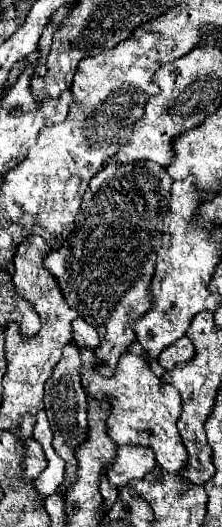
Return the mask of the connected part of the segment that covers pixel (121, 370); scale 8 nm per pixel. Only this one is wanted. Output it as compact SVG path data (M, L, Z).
M83 347L81 349L81 387L91 395L93 399L107 399L111 409L109 417L105 421L105 433L117 443L117 445L143 445L151 447L155 453L155 459L161 469L169 473L177 473L181 467L185 467L187 451L183 447L183 441L177 431L177 419L181 413L181 397L179 391L171 385L163 385L159 377L149 369L149 365L133 353L123 353L117 367L113 369L111 377L103 377L97 367L99 359L93 349Z

